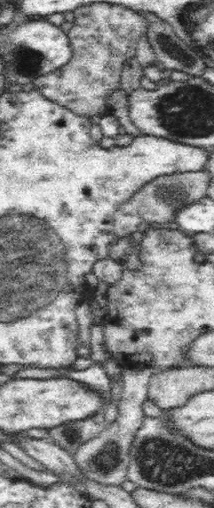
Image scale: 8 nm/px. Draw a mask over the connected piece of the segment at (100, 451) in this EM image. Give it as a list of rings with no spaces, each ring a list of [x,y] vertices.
[[[145,364],[127,368],[124,372],[123,391],[116,420],[107,425],[107,429],[102,435],[80,444],[77,453],[73,454],[73,458],[77,460],[77,466],[81,466],[83,472],[87,472],[87,476],[92,480],[116,486],[121,486],[121,483],[127,480],[128,449],[145,417],[142,404],[148,399],[149,381],[153,375],[159,373],[159,370],[158,367]]]

